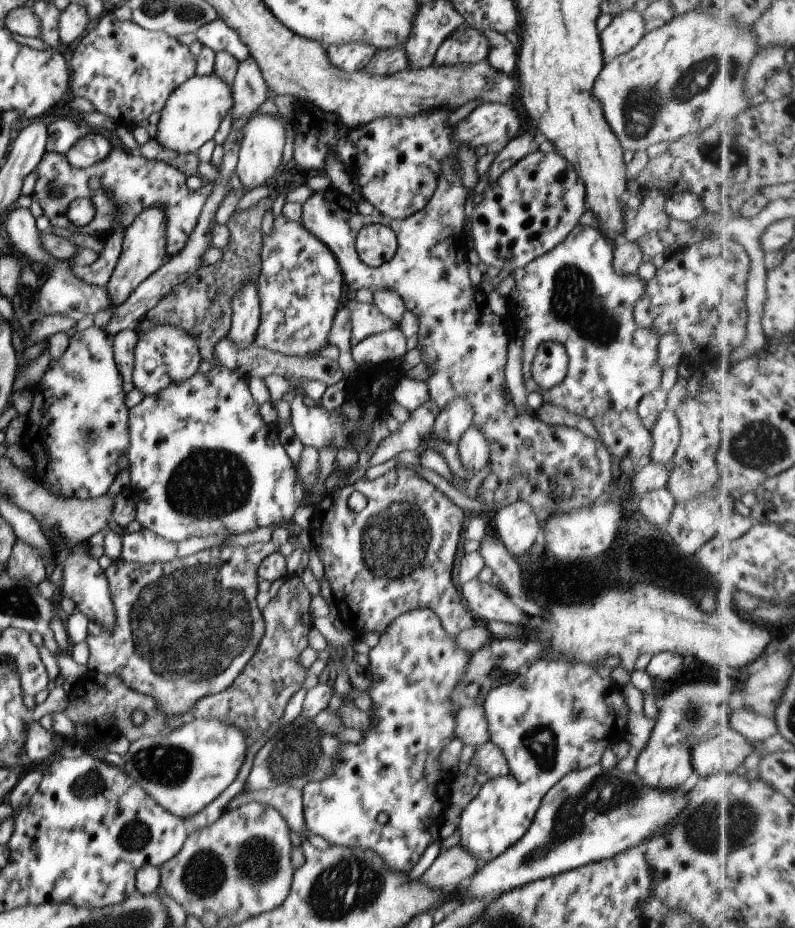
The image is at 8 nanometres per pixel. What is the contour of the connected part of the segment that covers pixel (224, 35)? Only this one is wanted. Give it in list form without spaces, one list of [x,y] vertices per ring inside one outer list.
[[[222,19],[212,22],[212,24],[206,24],[204,28],[196,30],[194,33],[198,41],[203,45],[214,50],[217,53],[220,50],[226,50],[230,52],[238,62],[246,60],[248,56],[251,56],[250,51],[246,48],[243,40],[240,40],[238,32],[232,30],[226,22],[222,22]]]

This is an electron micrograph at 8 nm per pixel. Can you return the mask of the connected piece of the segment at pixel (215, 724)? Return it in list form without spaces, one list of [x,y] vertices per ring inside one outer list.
[[[196,720],[188,724],[178,725],[172,732],[158,734],[158,736],[142,737],[130,743],[124,758],[123,770],[140,784],[140,788],[164,810],[174,814],[176,818],[188,819],[204,810],[213,800],[216,800],[232,782],[234,782],[244,759],[249,752],[246,736],[240,728],[232,724],[224,724],[220,720]]]

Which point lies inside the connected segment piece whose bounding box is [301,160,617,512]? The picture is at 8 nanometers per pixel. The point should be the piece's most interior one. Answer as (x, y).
(464, 344)

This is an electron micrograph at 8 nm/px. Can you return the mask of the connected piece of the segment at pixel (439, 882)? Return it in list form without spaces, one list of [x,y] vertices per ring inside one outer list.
[[[457,844],[442,850],[419,880],[432,890],[453,892],[457,887],[472,880],[478,870],[480,866],[476,856],[472,856],[468,850]]]

